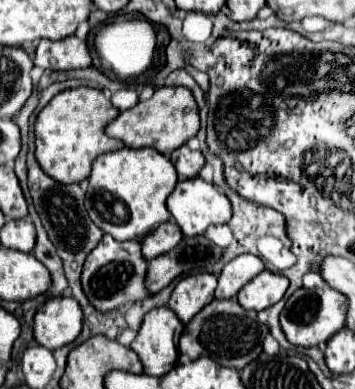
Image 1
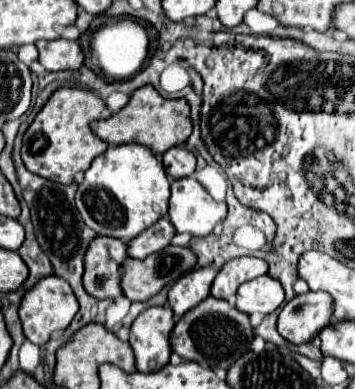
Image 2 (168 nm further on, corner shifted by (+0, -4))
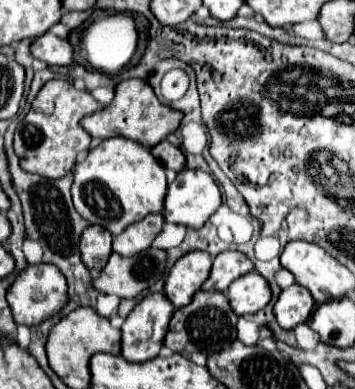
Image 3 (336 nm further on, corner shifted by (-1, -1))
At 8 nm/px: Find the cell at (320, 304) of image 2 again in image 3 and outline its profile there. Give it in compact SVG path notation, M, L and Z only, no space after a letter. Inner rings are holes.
M291 285L289 289L283 289L277 303L275 303L275 317L281 329L291 331L301 323L307 323L315 309L315 299L313 295L301 287L301 285Z

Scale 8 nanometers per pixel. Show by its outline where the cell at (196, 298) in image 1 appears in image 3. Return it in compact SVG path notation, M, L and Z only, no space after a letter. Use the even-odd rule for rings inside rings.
M193 251L191 255L185 255L185 259L175 263L165 283L165 295L175 309L191 303L193 295L207 281L211 265L211 255L207 255L205 251Z

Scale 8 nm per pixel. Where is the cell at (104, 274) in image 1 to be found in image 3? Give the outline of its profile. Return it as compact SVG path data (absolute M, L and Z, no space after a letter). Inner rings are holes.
M95 225L87 227L87 231L83 231L83 235L81 235L81 257L83 257L83 263L91 271L93 269L99 271L107 263L109 255L113 253L111 243L113 243L113 237L111 237L109 231L103 231L103 227L95 227ZM95 257L103 259L103 263L99 267L93 263Z

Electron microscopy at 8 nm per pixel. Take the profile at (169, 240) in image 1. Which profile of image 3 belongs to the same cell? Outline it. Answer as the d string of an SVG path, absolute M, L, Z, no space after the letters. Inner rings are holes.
M161 213L149 215L147 219L133 223L131 227L127 227L127 231L123 231L123 235L113 237L113 251L123 257L133 257L133 255L149 249L153 239L161 233L163 223L165 223L165 219Z

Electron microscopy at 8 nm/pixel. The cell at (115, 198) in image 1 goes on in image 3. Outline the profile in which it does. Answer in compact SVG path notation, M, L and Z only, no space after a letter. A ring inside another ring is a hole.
M125 137L101 141L75 165L73 175L71 195L77 213L91 225L101 225L111 231L111 235L119 235L139 219L163 211L163 199L167 193L165 167L137 141Z

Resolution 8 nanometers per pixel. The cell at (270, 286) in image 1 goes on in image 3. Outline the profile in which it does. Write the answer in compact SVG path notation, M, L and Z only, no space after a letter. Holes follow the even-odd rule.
M251 271L231 283L227 289L227 299L237 315L249 315L257 313L271 301L271 289L263 275Z

